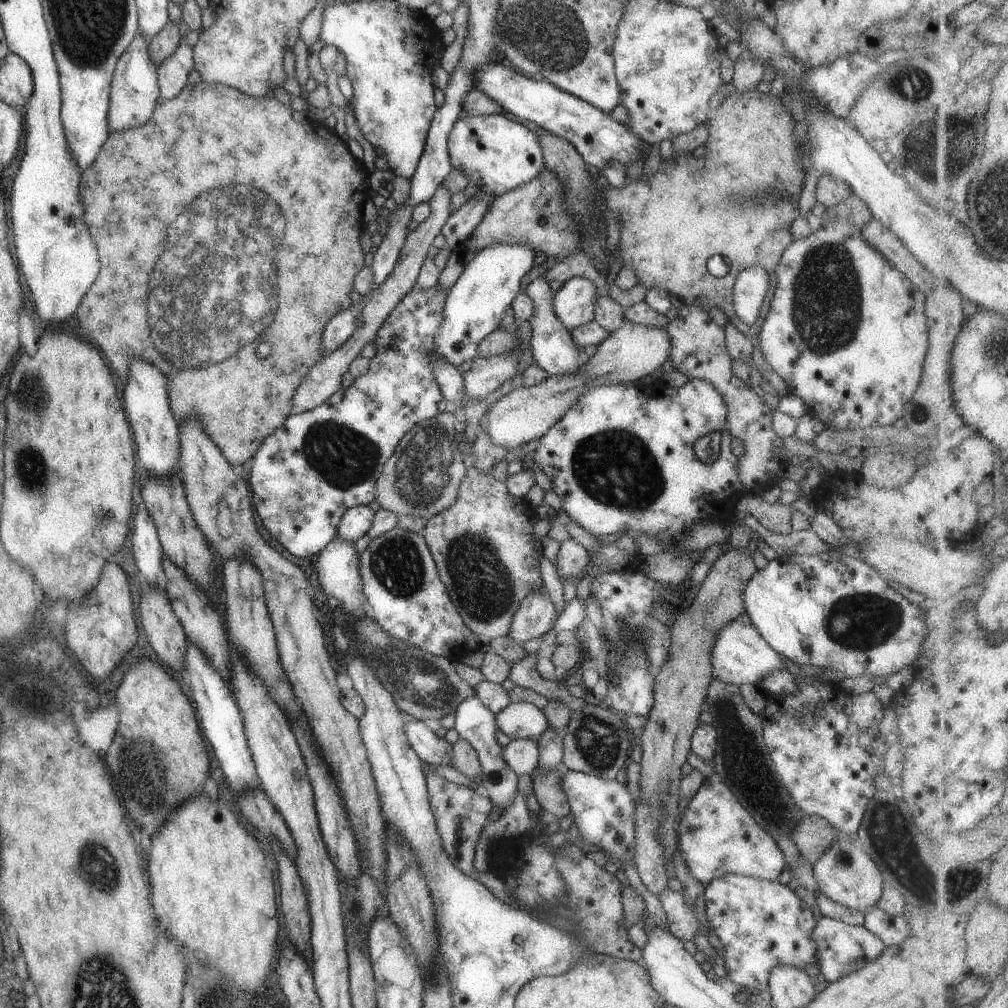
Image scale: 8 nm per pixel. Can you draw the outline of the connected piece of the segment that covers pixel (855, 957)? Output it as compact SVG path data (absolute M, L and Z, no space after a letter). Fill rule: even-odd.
M824 916L816 923L812 931L812 940L816 942L816 966L828 983L864 968L868 962L878 958L887 947L876 934L866 930L864 925L848 926L842 921Z

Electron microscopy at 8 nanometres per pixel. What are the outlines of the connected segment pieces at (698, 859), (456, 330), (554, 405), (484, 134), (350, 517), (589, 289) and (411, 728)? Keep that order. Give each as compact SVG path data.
M716 772L704 779L684 810L677 830L678 846L689 874L704 887L729 874L776 882L786 869L784 853L776 841L750 816Z
M496 244L484 247L468 258L464 272L447 291L442 322L436 331L436 351L454 366L473 359L479 344L500 326L506 308L522 288L522 278L534 265L536 254L522 244Z
M625 322L618 330L597 346L594 356L586 358L585 364L576 374L549 375L539 385L522 386L498 398L488 406L485 421L486 432L496 446L516 451L516 447L543 437L556 422L564 418L572 404L590 388L603 384L640 382L644 376L653 374L670 357L672 340L665 328L654 328L638 323Z
M502 114L465 115L457 118L448 137L448 152L453 168L468 176L471 189L490 192L495 197L516 190L518 186L534 180L544 170L545 160L540 148L538 134L530 131L520 122L514 122Z
M358 505L346 510L338 524L336 536L346 542L355 542L374 524L375 512L368 505Z
M588 278L567 280L554 295L556 318L568 331L595 320L596 300L601 294Z
M412 720L404 727L410 747L426 765L450 765L453 746L439 738L424 721Z

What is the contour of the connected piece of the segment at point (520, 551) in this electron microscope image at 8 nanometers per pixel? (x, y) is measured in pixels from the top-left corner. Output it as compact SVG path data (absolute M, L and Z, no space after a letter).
M473 466L466 470L466 476L460 482L456 502L427 520L423 537L435 560L440 580L464 624L482 639L507 636L522 599L544 588L539 567L543 552L535 540L530 518L532 514L526 514L526 506L508 492L506 483L496 480L491 472L480 472Z

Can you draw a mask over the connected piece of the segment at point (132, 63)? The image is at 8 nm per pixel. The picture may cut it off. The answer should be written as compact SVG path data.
M138 32L115 66L107 114L111 131L128 130L148 122L148 118L154 112L158 97L161 96L157 66L150 58L149 41L150 38Z

